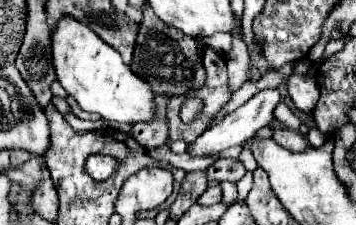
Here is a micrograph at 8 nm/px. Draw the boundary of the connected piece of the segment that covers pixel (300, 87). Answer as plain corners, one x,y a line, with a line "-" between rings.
289,76
289,94
295,102
295,106
303,112
311,112
319,100
319,88
315,84
315,78
311,76

